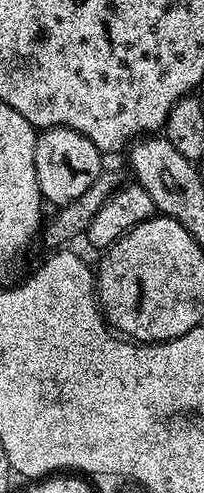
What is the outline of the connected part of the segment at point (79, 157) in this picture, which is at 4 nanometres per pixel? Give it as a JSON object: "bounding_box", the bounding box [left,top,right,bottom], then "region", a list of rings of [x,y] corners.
{"bounding_box":[36,127,104,207],"region":[[[52,127],[38,133],[36,139],[36,179],[40,183],[40,191],[47,202],[54,207],[72,203],[72,199],[84,195],[92,183],[104,171],[104,154],[80,131],[72,131],[68,127]]]}

